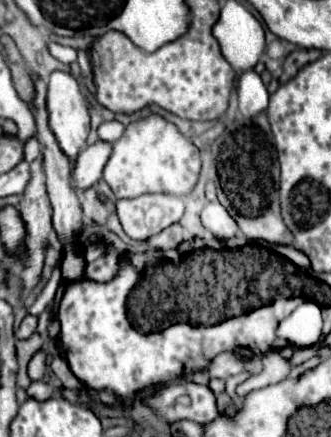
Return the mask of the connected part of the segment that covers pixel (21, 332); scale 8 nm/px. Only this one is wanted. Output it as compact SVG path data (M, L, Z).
M25 315L17 329L17 339L29 339L37 329L37 317L35 315Z

